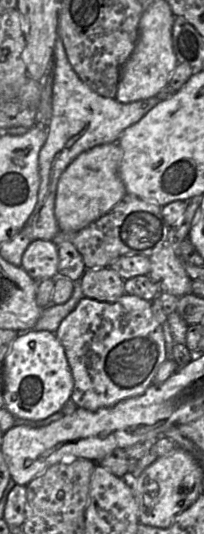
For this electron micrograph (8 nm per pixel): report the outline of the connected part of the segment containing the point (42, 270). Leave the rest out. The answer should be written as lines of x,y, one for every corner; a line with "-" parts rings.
35,240
25,250
21,268
33,279
58,276
58,246
51,240

